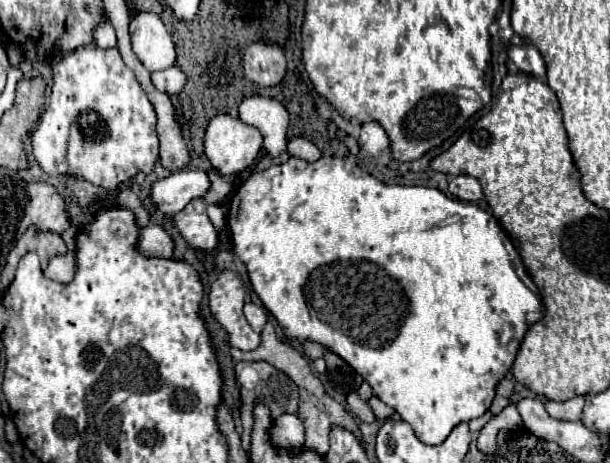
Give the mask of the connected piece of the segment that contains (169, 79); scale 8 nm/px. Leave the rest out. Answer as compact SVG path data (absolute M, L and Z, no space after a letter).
M174 65L164 71L152 73L152 83L158 91L164 91L168 95L178 95L186 85L186 73L178 65Z

